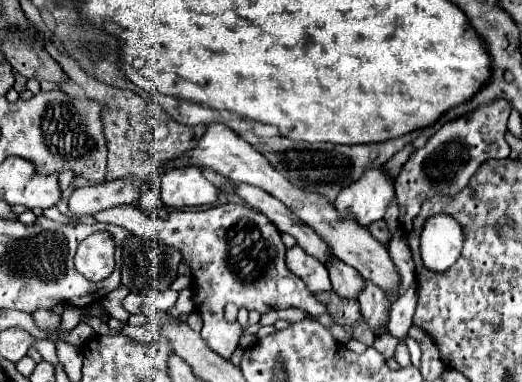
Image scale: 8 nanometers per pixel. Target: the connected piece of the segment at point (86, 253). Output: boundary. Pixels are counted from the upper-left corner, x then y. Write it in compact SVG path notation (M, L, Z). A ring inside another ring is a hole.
M93 233L85 239L75 255L75 267L89 281L103 281L115 267L113 239L107 233Z

